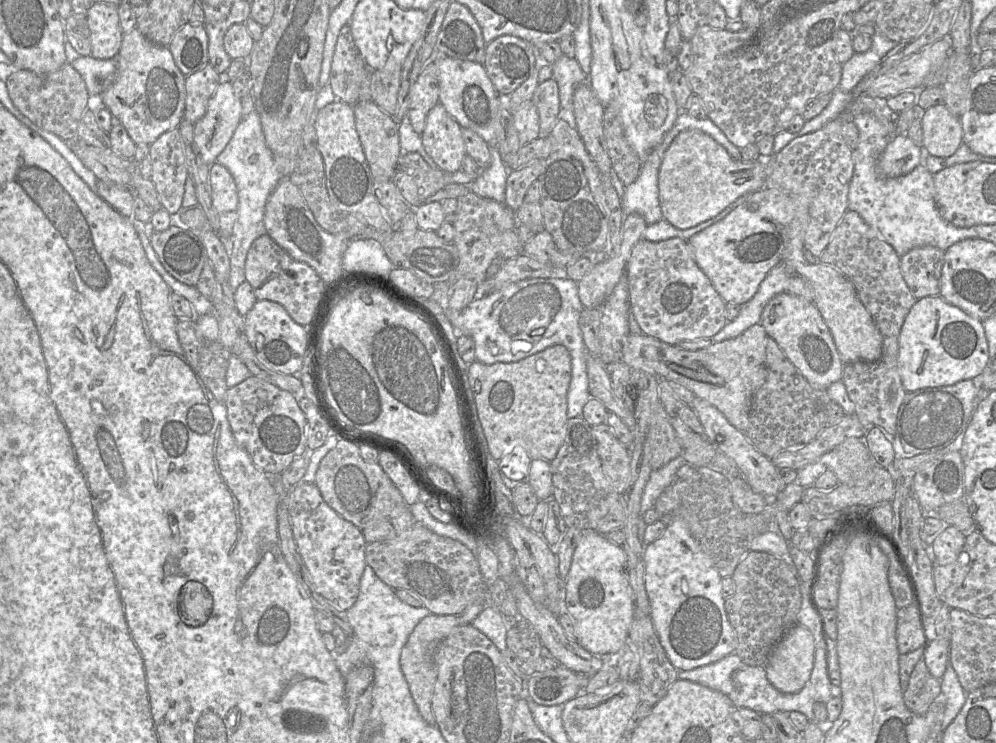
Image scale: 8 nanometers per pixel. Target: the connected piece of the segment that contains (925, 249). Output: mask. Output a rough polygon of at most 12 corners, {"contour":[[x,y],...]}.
{"contour":[[920,246],[901,256],[914,297],[940,295],[945,251]]}

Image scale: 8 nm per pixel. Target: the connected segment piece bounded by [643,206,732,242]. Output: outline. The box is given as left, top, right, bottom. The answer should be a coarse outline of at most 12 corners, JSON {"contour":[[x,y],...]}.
{"contour":[[728,206],[717,216],[688,229],[678,229],[663,218],[648,225],[643,238],[652,242],[694,234],[722,220]]}

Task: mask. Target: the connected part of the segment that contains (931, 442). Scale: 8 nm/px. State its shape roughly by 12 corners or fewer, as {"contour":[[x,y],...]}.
{"contour":[[978,383],[907,392],[897,436],[908,456],[964,434]]}

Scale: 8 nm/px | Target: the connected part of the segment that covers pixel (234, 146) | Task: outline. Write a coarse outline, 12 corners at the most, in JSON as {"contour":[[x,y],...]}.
{"contour":[[256,110],[243,116],[216,162],[238,190],[229,285],[246,280],[265,206],[282,179]]}

